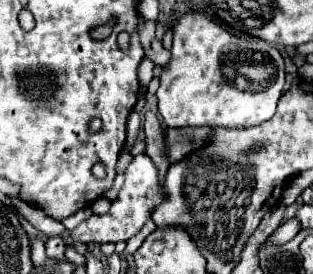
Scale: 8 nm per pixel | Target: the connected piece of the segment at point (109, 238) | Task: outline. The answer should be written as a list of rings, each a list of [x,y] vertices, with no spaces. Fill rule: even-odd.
[[[138,154],[134,156],[132,164],[126,168],[124,172],[124,184],[116,196],[116,200],[110,204],[110,210],[106,214],[92,214],[88,220],[84,220],[82,224],[78,224],[72,232],[70,238],[72,242],[120,242],[120,240],[130,240],[134,234],[140,232],[140,228],[144,226],[144,222],[152,216],[154,208],[158,204],[162,204],[164,196],[164,188],[158,184],[158,170],[152,164],[152,160],[146,154]]]

